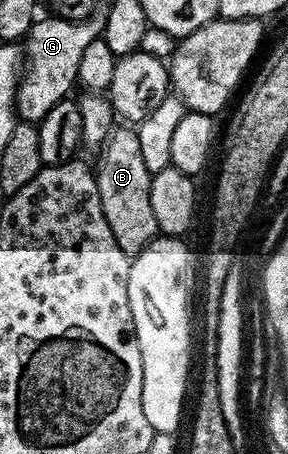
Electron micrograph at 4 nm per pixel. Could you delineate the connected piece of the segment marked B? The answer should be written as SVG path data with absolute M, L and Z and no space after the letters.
M115 128L101 146L102 153L98 167L96 166L96 174L103 215L110 225L110 231L113 232L118 247L129 257L133 257L157 236L159 229L150 205L151 173L143 162L135 130L124 128L126 129Z

